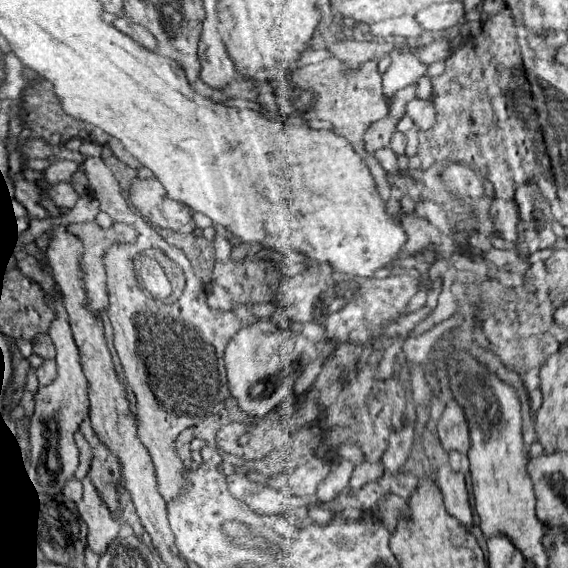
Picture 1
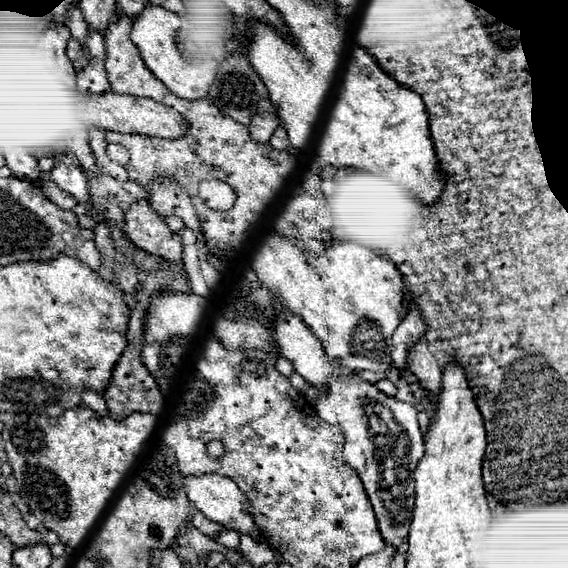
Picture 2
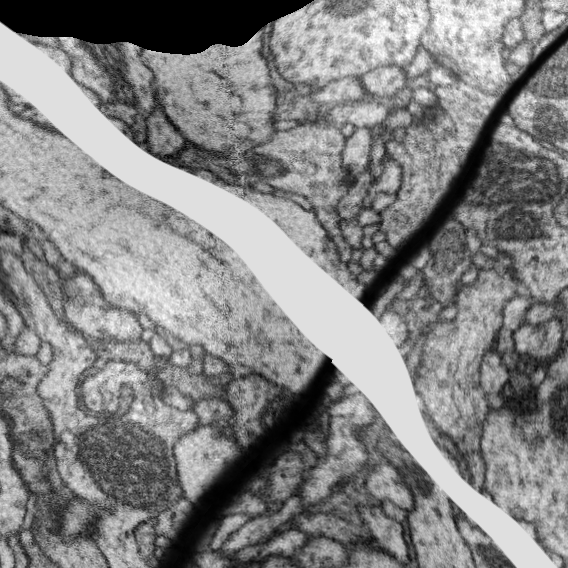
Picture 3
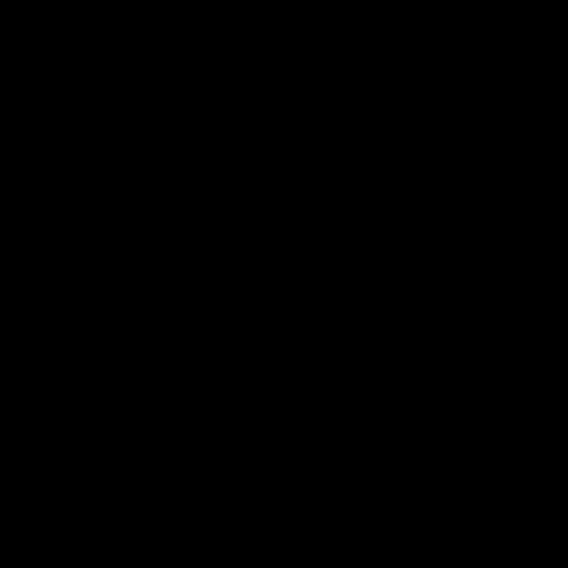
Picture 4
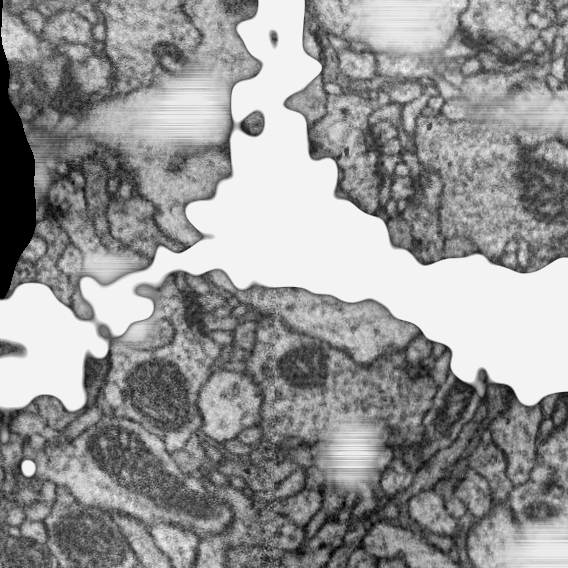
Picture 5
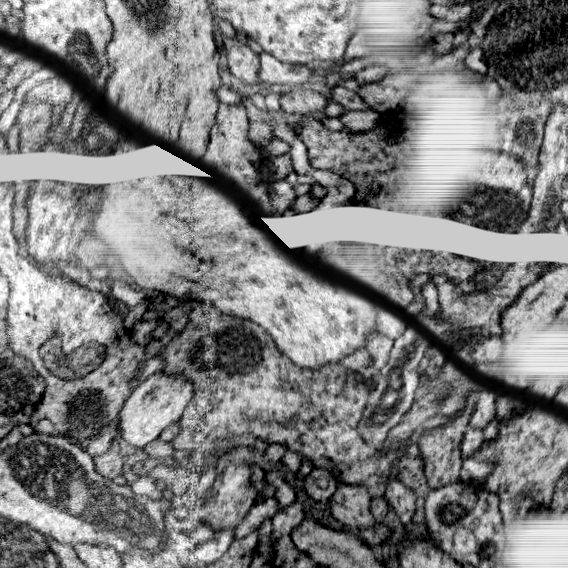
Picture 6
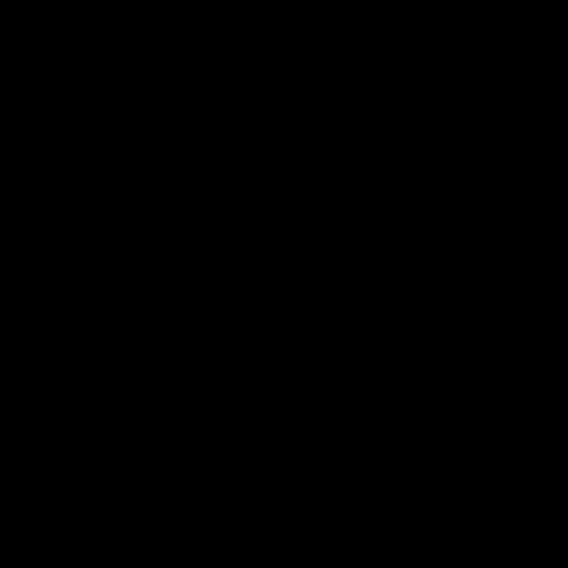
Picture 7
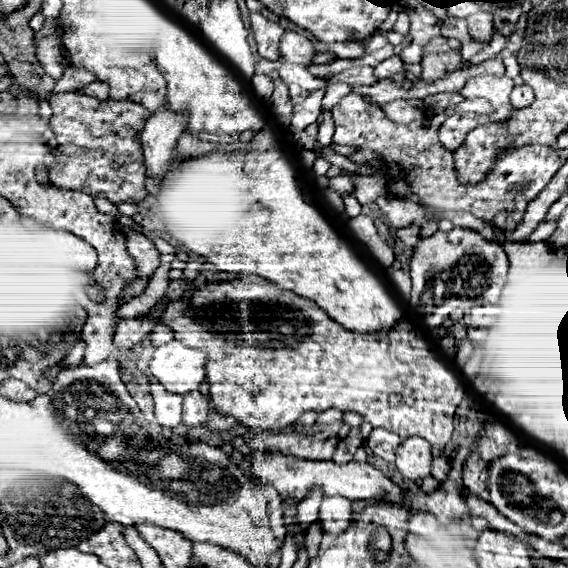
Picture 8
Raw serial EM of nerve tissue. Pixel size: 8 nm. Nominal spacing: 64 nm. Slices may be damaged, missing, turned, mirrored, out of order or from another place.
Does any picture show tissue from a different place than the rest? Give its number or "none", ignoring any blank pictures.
2

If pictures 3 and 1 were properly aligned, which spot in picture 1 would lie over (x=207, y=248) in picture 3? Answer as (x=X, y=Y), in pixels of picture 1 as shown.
(x=277, y=163)

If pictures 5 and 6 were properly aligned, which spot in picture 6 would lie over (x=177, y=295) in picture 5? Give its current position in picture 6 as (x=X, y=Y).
(x=107, y=312)

